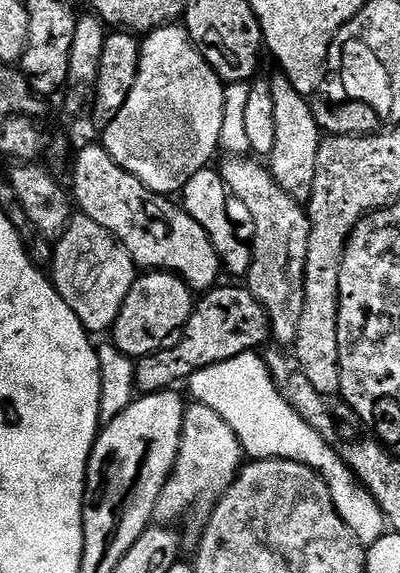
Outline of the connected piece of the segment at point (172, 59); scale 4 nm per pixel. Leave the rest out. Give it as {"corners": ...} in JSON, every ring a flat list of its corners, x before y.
{"corners":[[181,23,166,24,156,29,140,45,138,77,123,108,105,125,104,147,121,168,140,178,140,182,144,182,154,192,178,194,188,178,207,167,211,163,210,159,220,152,226,84,218,77,214,67,202,57,194,41,190,39,190,33]]}

